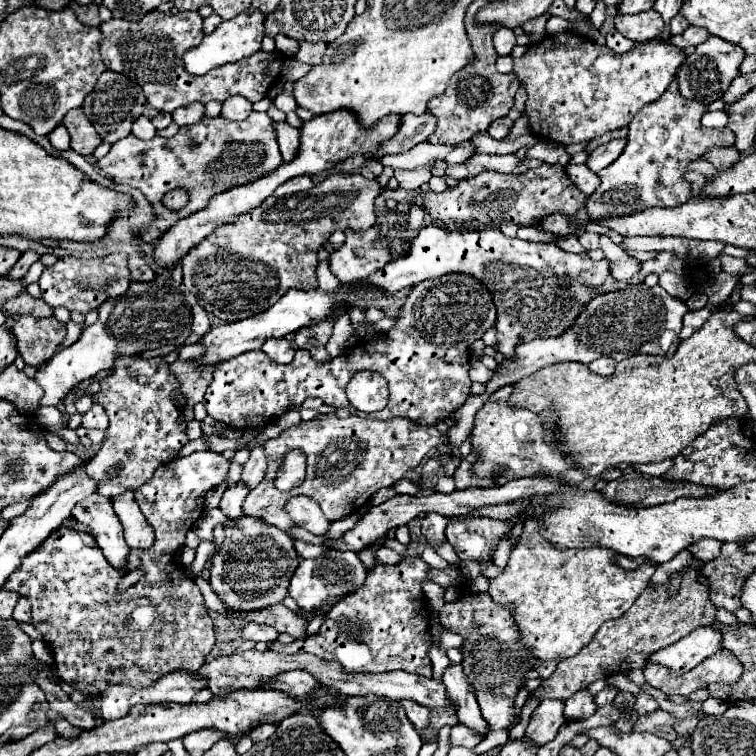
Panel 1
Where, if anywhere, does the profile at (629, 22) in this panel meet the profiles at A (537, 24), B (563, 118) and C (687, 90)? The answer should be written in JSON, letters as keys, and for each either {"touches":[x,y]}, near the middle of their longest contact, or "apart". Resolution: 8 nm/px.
{"A":"apart","B":{"touches":[645,40]},"C":"apart"}

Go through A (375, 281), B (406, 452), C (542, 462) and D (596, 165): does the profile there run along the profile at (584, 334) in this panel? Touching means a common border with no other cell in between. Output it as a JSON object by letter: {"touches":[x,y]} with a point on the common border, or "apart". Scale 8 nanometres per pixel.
{"A":{"touches":[574,320]},"B":{"touches":[447,442]},"C":{"touches":[482,405]},"D":"apart"}

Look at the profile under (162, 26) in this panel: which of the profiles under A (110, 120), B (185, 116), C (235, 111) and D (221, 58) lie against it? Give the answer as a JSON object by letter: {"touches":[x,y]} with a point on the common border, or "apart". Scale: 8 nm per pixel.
{"A":{"touches":[133,80]},"B":{"touches":[188,105]},"C":{"touches":[238,95]},"D":{"touches":[214,68]}}

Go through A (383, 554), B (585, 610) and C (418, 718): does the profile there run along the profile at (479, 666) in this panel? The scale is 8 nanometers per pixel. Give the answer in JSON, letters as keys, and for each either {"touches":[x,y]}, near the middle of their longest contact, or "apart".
{"A":"apart","B":{"touches":[514,623]},"C":"apart"}

